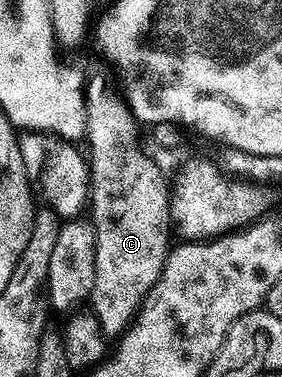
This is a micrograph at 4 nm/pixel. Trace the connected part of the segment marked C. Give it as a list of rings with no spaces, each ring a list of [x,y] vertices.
[[[96,78],[93,82],[91,79],[87,83],[86,143],[92,148],[90,221],[96,228],[90,310],[108,340],[119,339],[135,323],[141,307],[164,273],[170,249],[168,233],[174,230],[170,186],[168,190],[163,172],[140,151],[136,143],[138,123],[125,103],[117,95],[116,98],[102,79]]]

